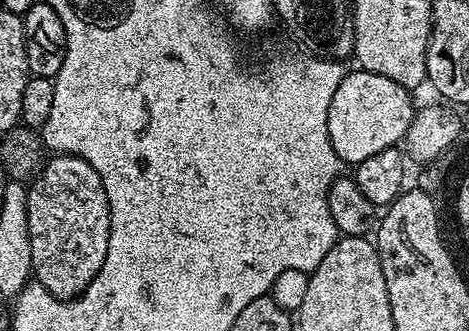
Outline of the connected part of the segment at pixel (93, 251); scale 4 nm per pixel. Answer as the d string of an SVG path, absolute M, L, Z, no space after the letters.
M57 153L52 156L53 160L46 162L41 170L37 172L35 178L28 184L25 200L27 201L27 225L29 226L29 244L31 245L31 265L33 266L32 278L43 285L43 289L47 289L57 299L76 299L81 295L87 285L91 285L91 281L95 277L95 273L99 273L99 269L103 265L103 257L107 257L107 241L109 240L109 202L107 201L107 193L103 189L103 181L99 177L99 173L95 173L95 169L91 169L91 165L87 161L83 161L77 155L66 155Z

